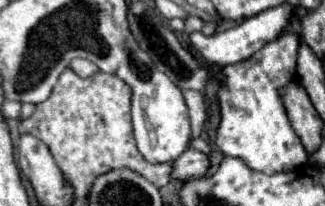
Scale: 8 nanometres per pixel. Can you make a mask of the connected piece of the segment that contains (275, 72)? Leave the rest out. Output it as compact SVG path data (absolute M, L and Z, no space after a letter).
M282 34L248 60L222 68L226 82L220 84L218 92L222 120L218 126L216 144L224 156L240 158L252 170L264 174L292 172L308 162L308 152L304 150L298 134L292 130L284 104L278 96L278 88L296 76L294 68L298 42L300 38L296 38L296 34Z

